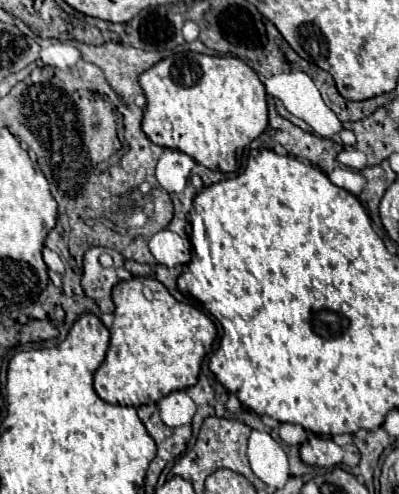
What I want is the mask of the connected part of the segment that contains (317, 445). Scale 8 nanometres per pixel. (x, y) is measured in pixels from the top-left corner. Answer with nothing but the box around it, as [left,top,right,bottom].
[300,434,360,468]

